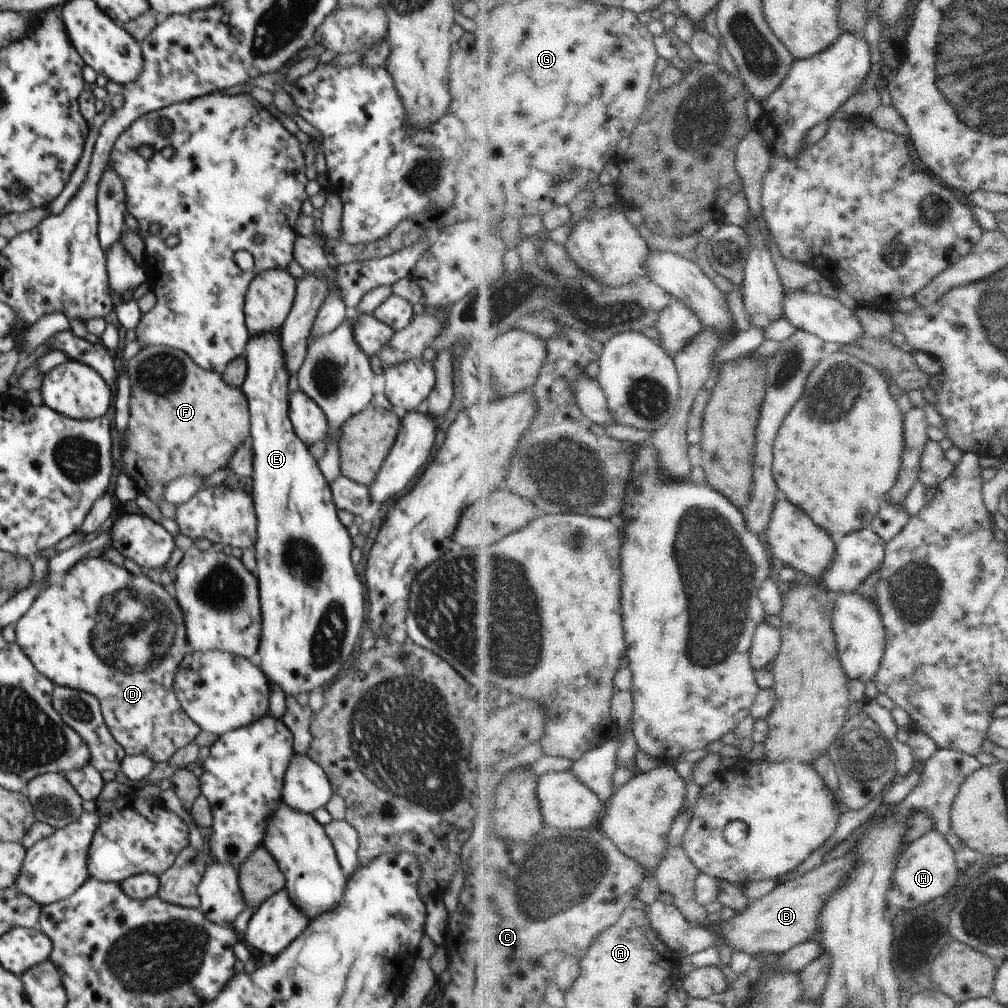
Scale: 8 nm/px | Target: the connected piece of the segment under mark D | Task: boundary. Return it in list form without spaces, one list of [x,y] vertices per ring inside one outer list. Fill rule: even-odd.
[[[100,553],[96,557],[80,560],[66,573],[66,578],[62,583],[51,584],[37,596],[30,609],[15,623],[16,643],[38,672],[46,676],[55,686],[59,685],[86,692],[99,701],[105,724],[110,730],[113,740],[125,751],[125,755],[145,755],[154,763],[168,761],[178,750],[193,743],[196,736],[201,732],[201,729],[186,715],[186,712],[182,711],[181,705],[173,692],[175,675],[186,655],[185,649],[188,644],[184,614],[177,601],[168,594],[167,588],[160,583],[152,582],[145,572],[135,576],[128,572],[126,568],[104,560]],[[115,648],[122,650],[120,660],[115,658]]]

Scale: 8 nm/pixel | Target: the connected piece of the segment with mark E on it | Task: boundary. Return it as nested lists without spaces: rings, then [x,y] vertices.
[[[279,332],[250,338],[244,356],[247,374],[240,390],[245,395],[250,418],[248,444],[253,455],[251,500],[257,519],[257,540],[252,550],[257,563],[261,605],[261,632],[255,662],[269,685],[282,690],[286,698],[296,699],[298,694],[332,684],[334,676],[346,662],[350,662],[356,640],[360,638],[367,612],[364,610],[366,602],[364,586],[360,582],[362,578],[351,560],[352,549],[358,542],[341,524],[329,483],[309,448],[296,437],[289,420],[287,381],[290,376],[285,370]]]

